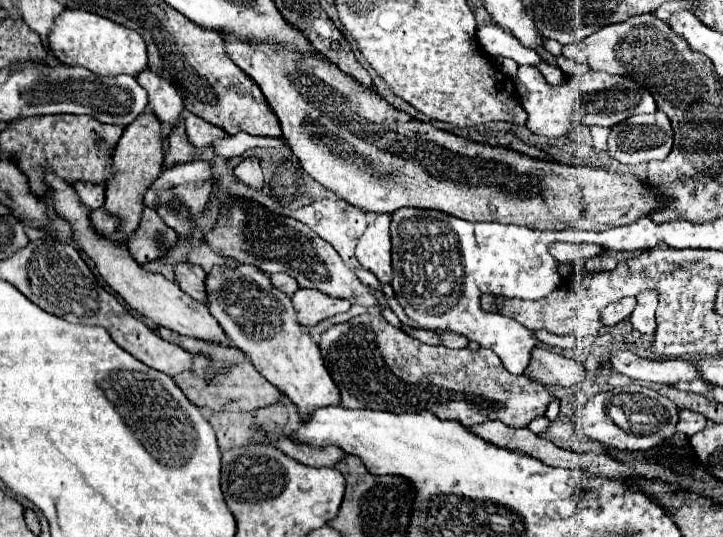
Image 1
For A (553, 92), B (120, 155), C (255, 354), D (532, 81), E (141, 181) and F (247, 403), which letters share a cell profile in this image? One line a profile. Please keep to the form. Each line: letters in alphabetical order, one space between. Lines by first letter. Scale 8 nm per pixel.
A D
B E
C
F

